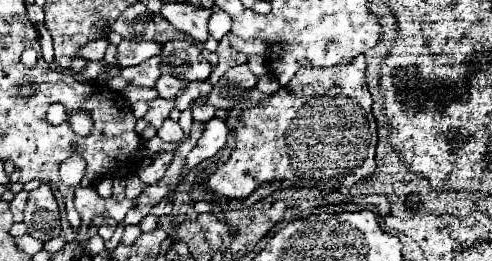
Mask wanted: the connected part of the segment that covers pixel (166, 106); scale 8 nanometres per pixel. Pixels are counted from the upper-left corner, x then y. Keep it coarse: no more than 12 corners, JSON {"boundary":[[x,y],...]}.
{"boundary":[[154,98],[148,102],[144,120],[160,128],[174,108],[172,100]]}

